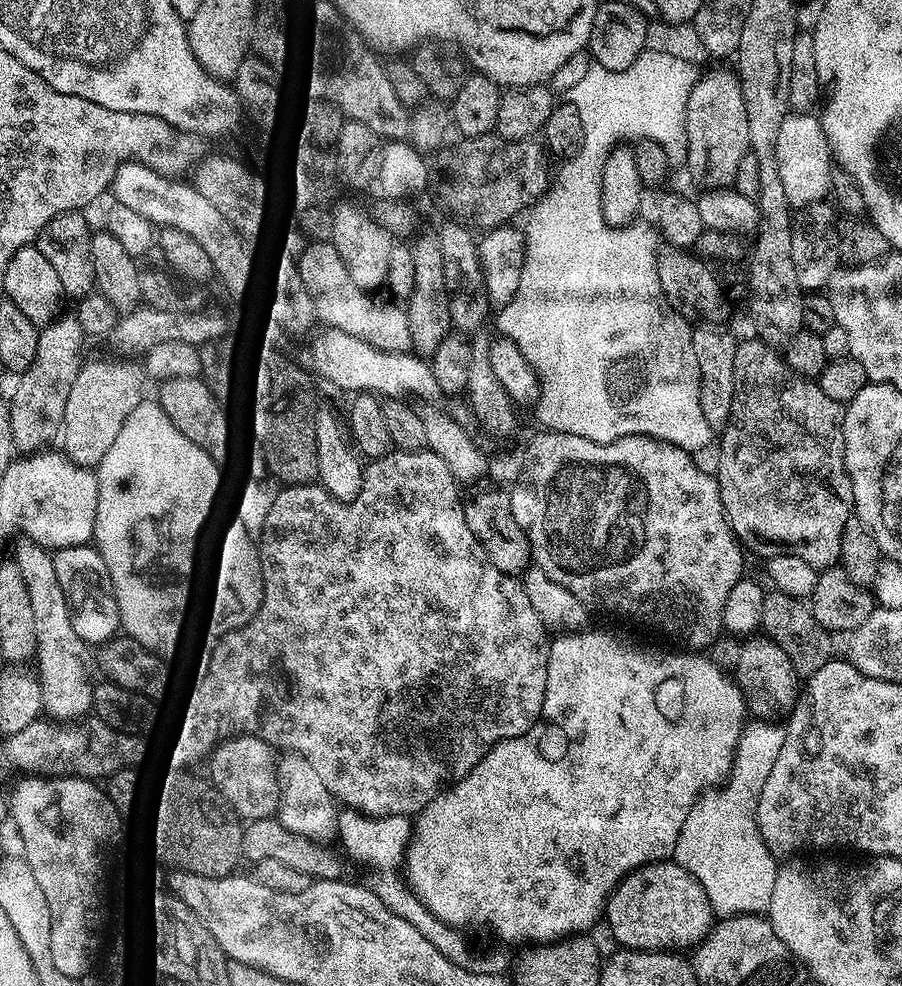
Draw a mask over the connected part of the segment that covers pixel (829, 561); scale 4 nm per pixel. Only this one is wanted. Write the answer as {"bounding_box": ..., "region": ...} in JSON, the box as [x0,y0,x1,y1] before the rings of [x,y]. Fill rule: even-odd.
{"bounding_box":[714,338,854,570],"region":[[[759,338],[751,339],[752,340],[741,339],[734,350],[734,402],[730,406],[730,418],[718,436],[718,444],[720,440],[720,457],[716,460],[714,475],[716,477],[716,484],[720,488],[720,501],[724,507],[724,516],[728,519],[728,527],[731,528],[732,535],[745,549],[747,549],[749,553],[752,551],[754,555],[761,556],[761,558],[777,556],[778,554],[794,554],[794,558],[802,558],[802,562],[810,562],[810,566],[814,566],[817,570],[833,567],[833,565],[835,565],[840,559],[840,551],[842,550],[842,530],[846,526],[848,517],[853,515],[854,512],[854,505],[852,503],[852,483],[848,477],[846,462],[844,461],[844,408],[838,402],[834,402],[834,398],[828,397],[827,394],[822,394],[819,383],[817,383],[815,379],[807,376],[799,376],[797,372],[790,370],[790,366],[784,361],[783,355],[781,355],[773,345],[768,344],[765,340]]]}

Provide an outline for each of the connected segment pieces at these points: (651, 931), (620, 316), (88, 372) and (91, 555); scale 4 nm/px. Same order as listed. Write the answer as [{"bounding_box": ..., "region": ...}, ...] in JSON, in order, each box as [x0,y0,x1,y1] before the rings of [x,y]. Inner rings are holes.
[{"bounding_box":[606,859,714,952],"region":[[[671,859],[657,860],[655,864],[644,864],[628,873],[608,898],[606,924],[612,931],[619,947],[624,950],[641,952],[663,952],[665,950],[688,950],[699,945],[708,937],[714,923],[714,913],[706,898],[706,890],[692,877],[682,865]]]},{"bounding_box":[495,50,714,454],"region":[[[645,50],[632,65],[626,70],[615,72],[605,68],[594,66],[580,81],[567,92],[567,99],[574,106],[578,106],[578,114],[582,114],[582,146],[577,156],[565,159],[564,166],[560,170],[560,181],[545,193],[543,199],[532,205],[527,213],[528,250],[524,269],[522,270],[522,282],[518,282],[518,294],[510,298],[505,308],[495,313],[497,333],[502,334],[503,339],[513,340],[522,350],[525,358],[538,366],[538,375],[542,385],[538,409],[540,408],[541,429],[550,432],[569,432],[578,438],[590,438],[599,444],[609,444],[615,440],[621,440],[627,436],[648,436],[651,440],[664,441],[675,448],[681,448],[683,452],[696,454],[699,448],[704,448],[708,443],[713,443],[714,429],[708,424],[708,419],[702,406],[700,397],[700,375],[696,369],[696,355],[694,354],[694,342],[692,341],[693,325],[685,317],[681,316],[675,308],[668,304],[664,296],[662,282],[658,282],[658,266],[656,265],[656,250],[658,247],[658,232],[651,223],[638,224],[631,222],[624,227],[612,227],[603,217],[603,208],[600,205],[600,195],[603,192],[603,167],[606,165],[607,156],[612,149],[621,142],[627,141],[627,136],[633,138],[644,137],[654,139],[660,144],[688,144],[686,142],[686,102],[690,98],[690,90],[698,79],[698,71],[688,60],[675,56],[672,52],[652,52]]]},{"bounding_box":[62,358,142,466],"region":[[[116,358],[120,360],[88,360],[85,359],[78,370],[78,378],[70,386],[70,398],[66,402],[66,414],[64,415],[64,429],[62,432],[62,451],[76,464],[95,466],[101,458],[110,450],[114,438],[118,438],[118,430],[122,430],[122,422],[142,403],[142,396],[132,383],[136,380],[135,368],[138,364],[132,358]]]},{"bounding_box":[52,544,120,646],"region":[[[79,544],[73,548],[59,549],[53,555],[52,561],[58,586],[62,586],[62,594],[66,598],[70,626],[74,628],[77,640],[85,645],[99,646],[104,641],[113,639],[120,628],[120,615],[116,609],[116,600],[106,583],[108,571],[100,553],[88,544]]]}]

